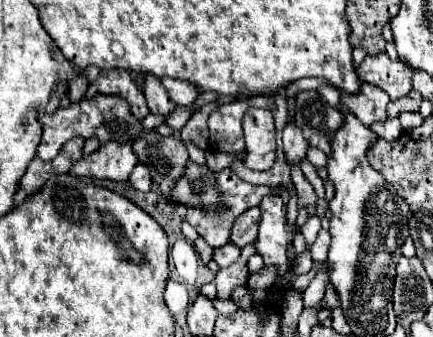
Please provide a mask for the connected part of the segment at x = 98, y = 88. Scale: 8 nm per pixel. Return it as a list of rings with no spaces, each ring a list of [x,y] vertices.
[[[105,70],[99,74],[99,78],[89,84],[87,98],[93,98],[97,94],[115,94],[125,98],[131,104],[131,112],[137,118],[145,118],[149,114],[143,92],[135,86],[131,74],[127,70]]]

